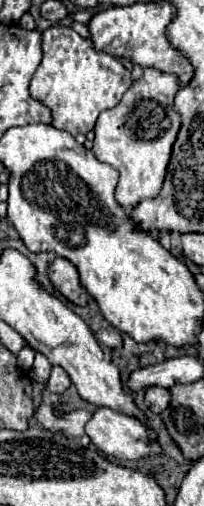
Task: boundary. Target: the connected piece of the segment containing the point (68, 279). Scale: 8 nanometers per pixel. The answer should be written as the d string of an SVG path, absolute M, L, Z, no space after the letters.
M56 257L48 269L48 277L50 277L54 289L58 289L70 303L74 303L78 307L84 307L88 303L88 293L80 285L76 267L70 261Z

